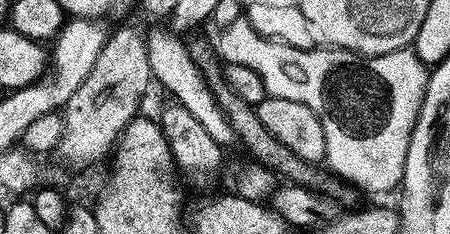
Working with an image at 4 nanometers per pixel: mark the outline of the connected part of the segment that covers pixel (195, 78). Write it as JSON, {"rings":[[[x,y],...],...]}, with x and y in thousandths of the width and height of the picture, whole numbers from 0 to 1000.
{"rings":[[[373,120],[331,124],[327,141],[331,184],[331,282],[340,308],[347,359],[358,359],[376,397],[387,397],[391,444],[416,457],[424,491],[433,491],[436,517],[467,573],[478,611],[496,628],[522,603],[516,534],[509,500],[500,487],[482,436],[473,397],[473,368],[460,342],[449,282],[438,269],[424,209],[409,192],[407,171],[389,154]]]}

